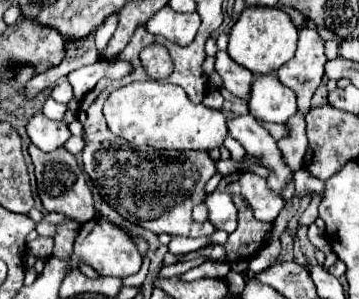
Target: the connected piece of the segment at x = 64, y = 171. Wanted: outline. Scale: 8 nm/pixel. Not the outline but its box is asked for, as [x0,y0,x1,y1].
[29,145,95,225]

